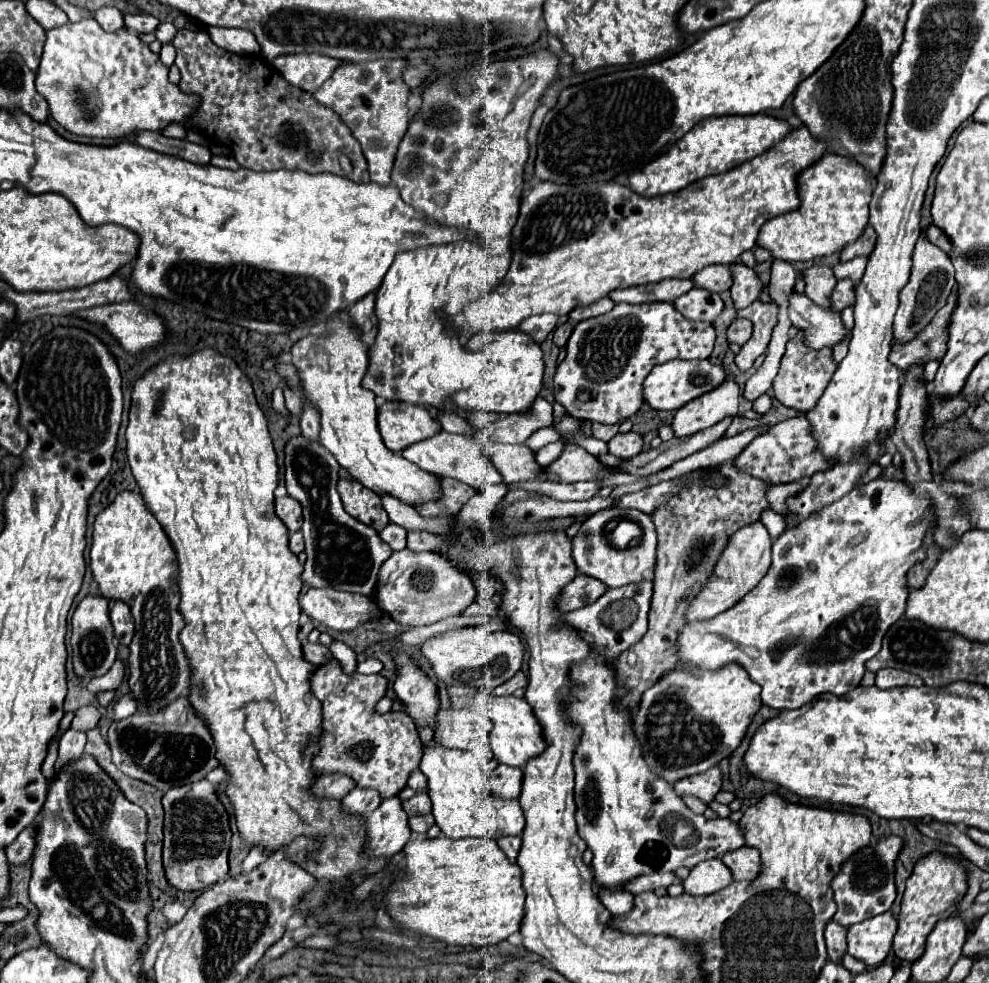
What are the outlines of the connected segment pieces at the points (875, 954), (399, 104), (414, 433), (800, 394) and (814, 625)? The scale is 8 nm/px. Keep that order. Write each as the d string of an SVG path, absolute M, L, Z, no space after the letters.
M890 911L848 927L848 953L868 967L884 961L896 933L896 919Z
M376 59L368 63L340 61L332 77L314 93L320 103L336 109L340 119L348 123L352 135L356 135L364 149L370 179L378 185L390 185L396 147L408 127L410 87L402 79L408 65L408 59Z
M386 401L378 407L378 425L386 447L392 451L402 451L404 447L428 439L442 429L440 421L434 419L428 409L394 401Z
M796 331L796 335L788 341L786 345L786 353L780 361L780 371L774 379L772 391L774 391L774 399L778 399L782 405L792 407L796 411L810 411L816 405L816 399L820 399L820 395L824 393L824 387L830 383L834 371L836 371L836 361L832 357L832 347L824 347L824 349L810 349L804 343L804 331Z
M934 477L934 481L928 483L920 483L918 489L910 489L906 487L900 479L874 479L870 483L864 483L860 487L856 487L856 491L850 491L844 499L832 503L832 507L824 507L824 511L820 511L820 515L814 515L812 519L806 519L800 527L796 527L796 531L784 531L778 539L774 539L772 545L772 565L768 569L768 573L762 577L762 581L748 591L734 607L730 607L728 611L712 617L712 619L704 619L704 621L688 621L682 631L676 637L676 645L678 645L678 665L684 663L692 669L710 669L710 671L718 671L722 667L726 667L728 663L738 663L740 667L746 669L746 673L750 675L750 679L754 683L758 683L762 687L760 699L764 705L772 707L772 709L794 709L794 707L802 707L802 703L812 701L816 695L820 693L834 693L834 695L844 695L848 691L852 691L854 687L860 685L862 675L864 675L864 663L868 659L872 659L882 645L882 637L888 631L888 627L898 621L906 609L906 573L908 569L924 559L924 549L922 549L922 539L924 539L924 531L930 527L932 521L936 521L936 529L934 529L934 539L938 541L940 549L952 547L960 535L968 529L972 529L970 521L966 515L962 515L958 511L956 515L956 505L958 499L972 491L972 487L964 487L964 485L948 485L948 489L942 489L942 481L938 477Z

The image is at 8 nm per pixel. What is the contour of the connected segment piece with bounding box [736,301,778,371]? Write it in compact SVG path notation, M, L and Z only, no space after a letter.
M754 301L750 307L742 309L744 317L754 323L752 337L742 345L742 351L736 355L736 365L742 371L748 371L758 355L762 355L770 343L772 331L778 323L778 305L774 301L762 303Z

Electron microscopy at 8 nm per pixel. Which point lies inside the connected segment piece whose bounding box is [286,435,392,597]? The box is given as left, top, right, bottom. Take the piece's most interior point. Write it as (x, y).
(343, 553)

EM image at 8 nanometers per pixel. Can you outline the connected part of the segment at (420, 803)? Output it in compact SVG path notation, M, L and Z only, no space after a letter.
M426 793L414 795L414 797L408 799L408 801L402 801L402 807L404 807L404 811L408 813L408 817L432 813L432 803L430 803L430 797L428 797Z

